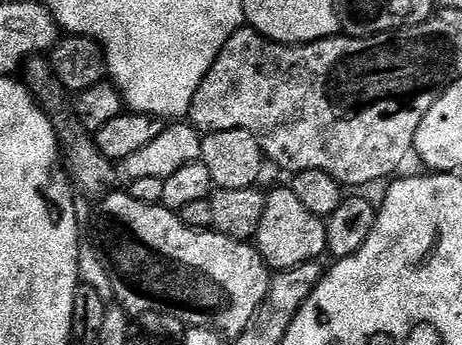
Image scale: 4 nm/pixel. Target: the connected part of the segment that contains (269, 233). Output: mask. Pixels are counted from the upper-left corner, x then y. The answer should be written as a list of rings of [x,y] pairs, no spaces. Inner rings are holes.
[[[277,187],[265,198],[263,219],[259,219],[259,231],[255,238],[255,248],[261,254],[270,270],[294,269],[308,261],[317,261],[326,256],[325,221],[311,215],[301,200],[293,194],[292,188]]]

